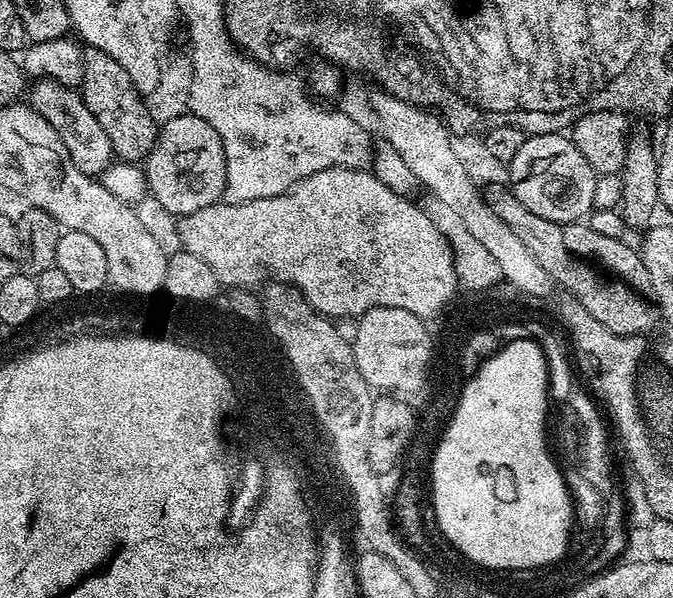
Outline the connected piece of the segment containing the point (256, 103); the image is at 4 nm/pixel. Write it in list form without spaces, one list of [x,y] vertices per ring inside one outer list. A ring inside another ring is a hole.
[[[247,54],[238,58],[236,68],[232,58],[232,86],[248,86],[248,90],[244,90],[246,98],[232,100],[232,114],[228,112],[228,120],[224,120],[226,130],[218,130],[218,138],[222,138],[226,154],[226,186],[223,194],[225,201],[239,202],[280,196],[300,179],[328,167],[373,167],[374,145],[372,146],[371,134],[354,117],[347,116],[344,112],[335,112],[323,103],[318,108],[312,108],[312,104],[304,100],[300,84],[296,84],[296,80],[288,80],[291,74],[291,71],[277,71],[258,64]]]

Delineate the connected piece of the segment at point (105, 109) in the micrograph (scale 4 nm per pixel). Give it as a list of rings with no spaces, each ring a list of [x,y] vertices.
[[[87,47],[84,51],[80,93],[87,108],[108,135],[115,157],[132,163],[143,161],[156,144],[160,128],[143,101],[145,99],[136,91],[130,74],[110,55]]]

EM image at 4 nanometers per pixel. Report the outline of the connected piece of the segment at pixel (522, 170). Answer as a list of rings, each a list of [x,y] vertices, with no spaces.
[[[542,134],[525,138],[513,160],[506,164],[508,176],[512,179],[510,189],[517,196],[519,202],[540,218],[549,219],[556,223],[574,223],[583,221],[593,211],[594,188],[598,177],[591,168],[590,162],[583,156],[582,151],[567,135]]]

